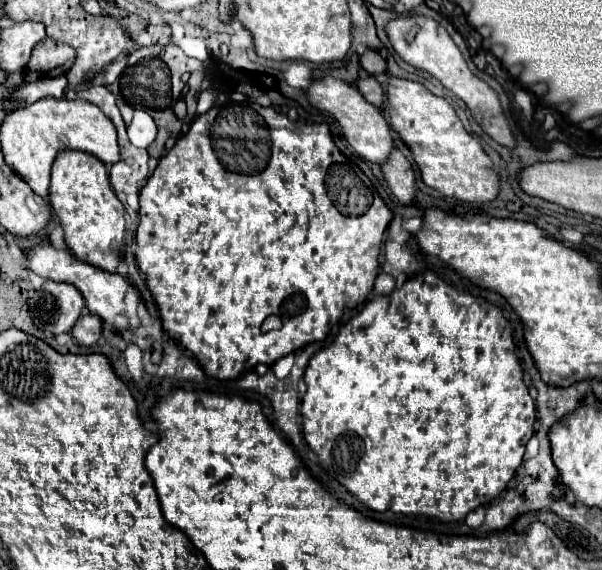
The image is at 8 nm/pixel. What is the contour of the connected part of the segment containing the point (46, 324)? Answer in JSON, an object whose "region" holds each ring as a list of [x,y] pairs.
{"region":[[[45,281],[39,291],[39,301],[35,305],[37,325],[39,329],[53,335],[69,333],[75,321],[81,317],[83,307],[83,295],[73,285]]]}

